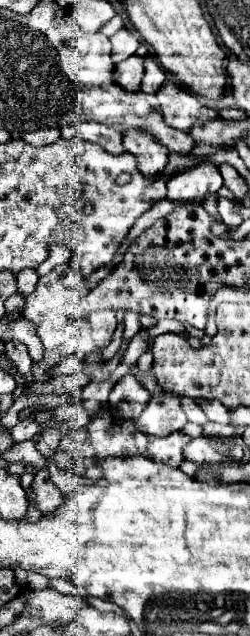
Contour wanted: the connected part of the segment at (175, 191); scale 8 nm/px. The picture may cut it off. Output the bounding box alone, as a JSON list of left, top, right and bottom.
[166,162,222,202]

